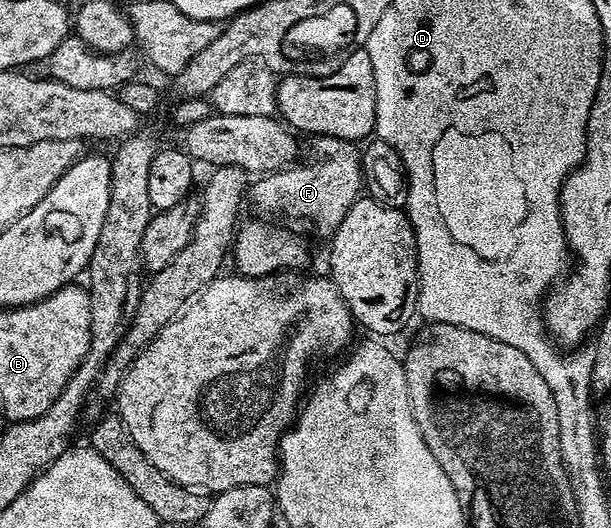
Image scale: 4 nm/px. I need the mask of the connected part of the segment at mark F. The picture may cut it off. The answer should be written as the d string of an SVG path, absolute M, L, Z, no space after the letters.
M315 137L312 142L312 161L304 165L289 165L275 173L260 176L256 180L259 182L255 181L250 186L249 203L251 199L251 205L259 215L282 219L284 222L300 221L303 225L315 225L316 231L323 239L327 239L337 231L337 227L341 227L341 219L345 219L349 207L353 207L353 203L361 196L364 188L361 153L352 142L345 139Z

